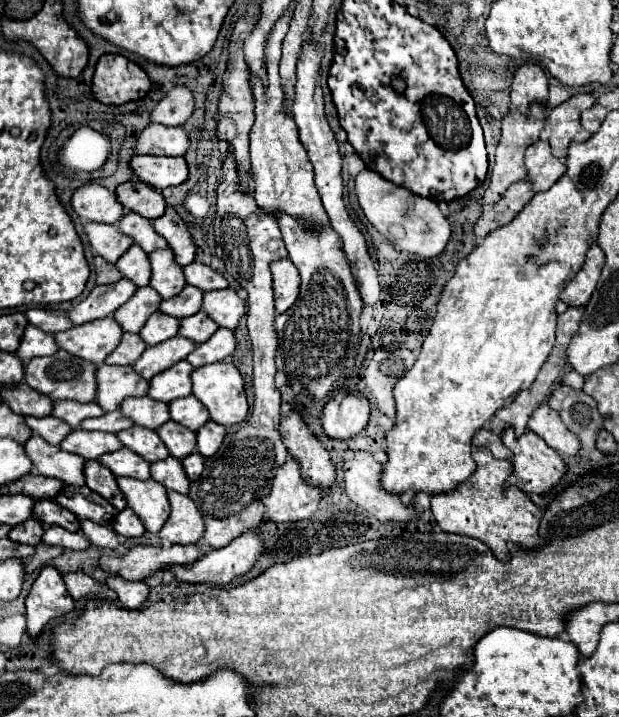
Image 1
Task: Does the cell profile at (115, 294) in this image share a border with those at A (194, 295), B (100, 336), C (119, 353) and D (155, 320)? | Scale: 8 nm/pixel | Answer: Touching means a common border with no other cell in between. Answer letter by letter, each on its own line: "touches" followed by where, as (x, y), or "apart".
A: apart
B: touches (92, 321)
C: apart
D: apart

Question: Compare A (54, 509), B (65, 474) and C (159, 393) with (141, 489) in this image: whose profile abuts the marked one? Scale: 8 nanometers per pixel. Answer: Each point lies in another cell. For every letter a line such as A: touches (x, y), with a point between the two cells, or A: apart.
A: apart
B: apart
C: apart

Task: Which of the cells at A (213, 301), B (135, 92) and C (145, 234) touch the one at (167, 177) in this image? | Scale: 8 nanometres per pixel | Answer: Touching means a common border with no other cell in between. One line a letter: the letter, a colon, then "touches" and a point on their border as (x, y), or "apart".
A: apart
B: apart
C: apart

